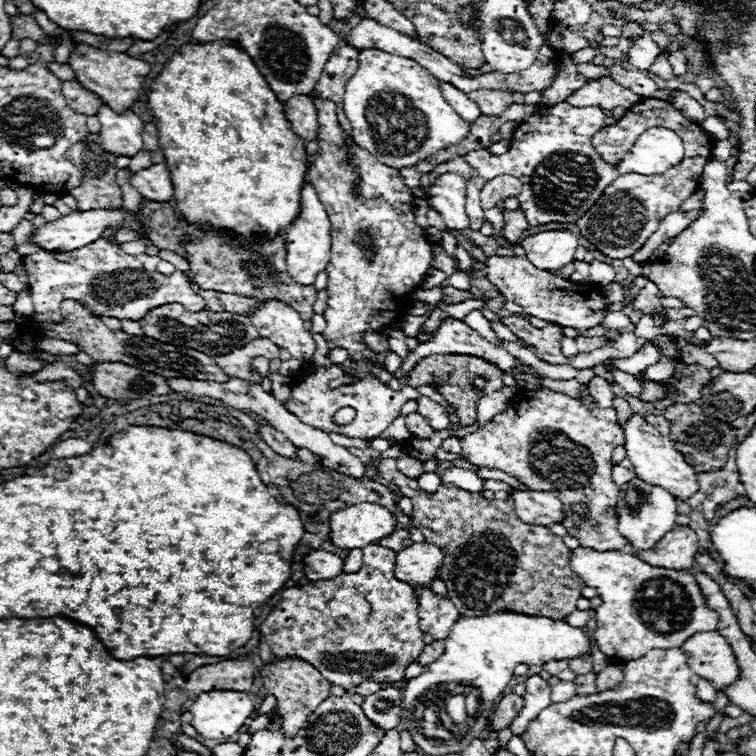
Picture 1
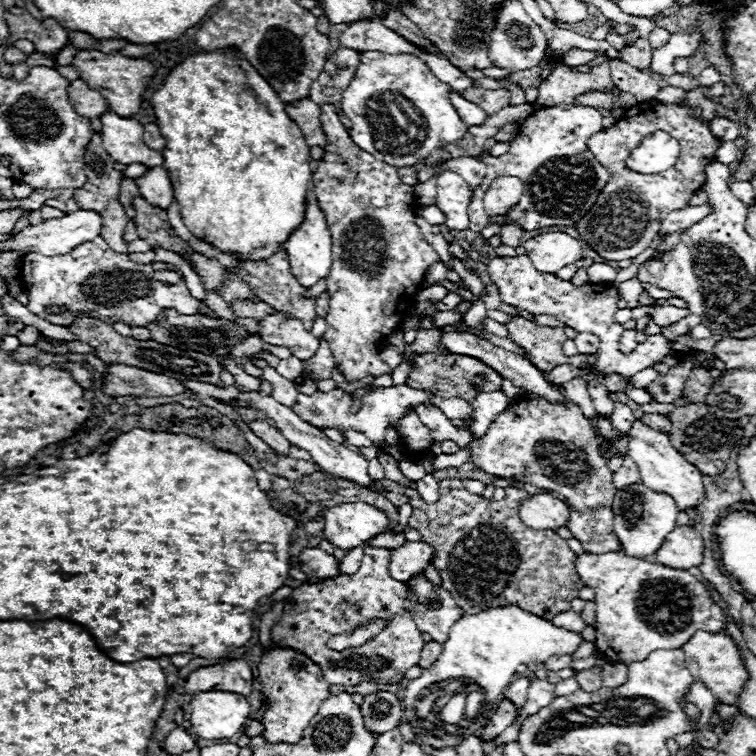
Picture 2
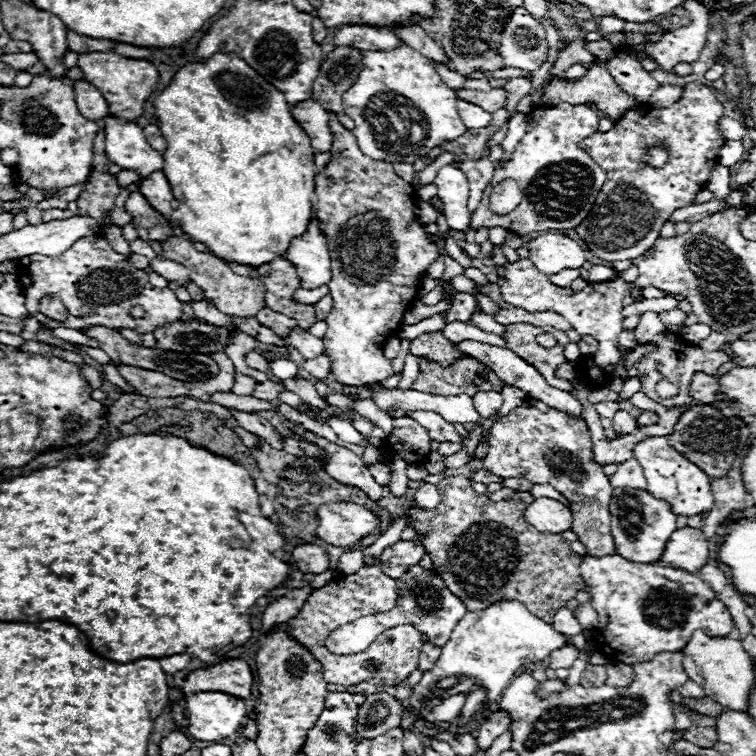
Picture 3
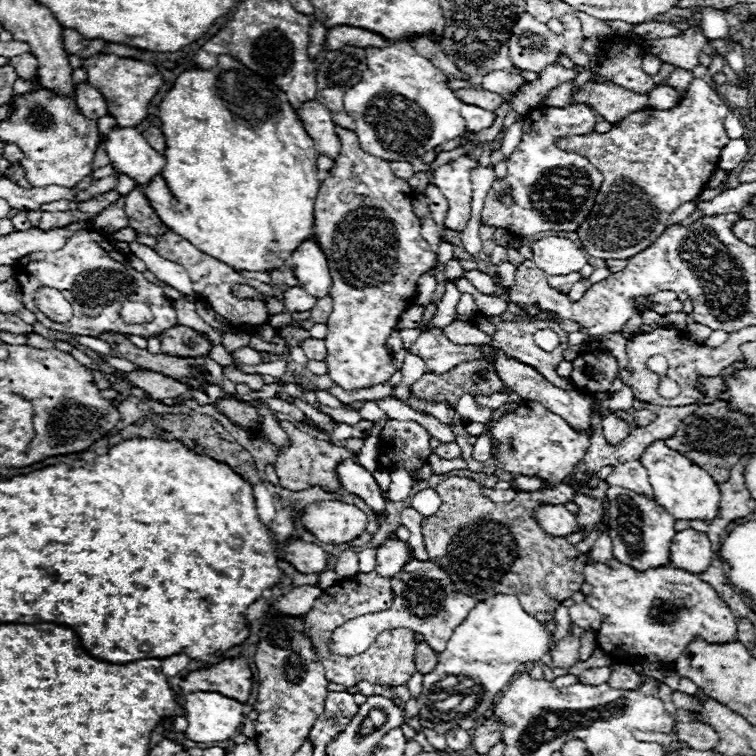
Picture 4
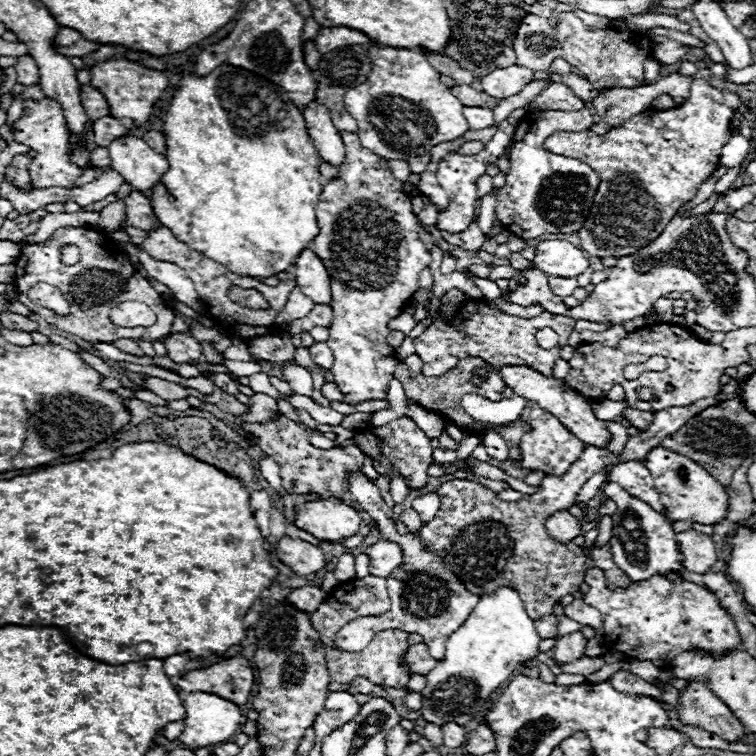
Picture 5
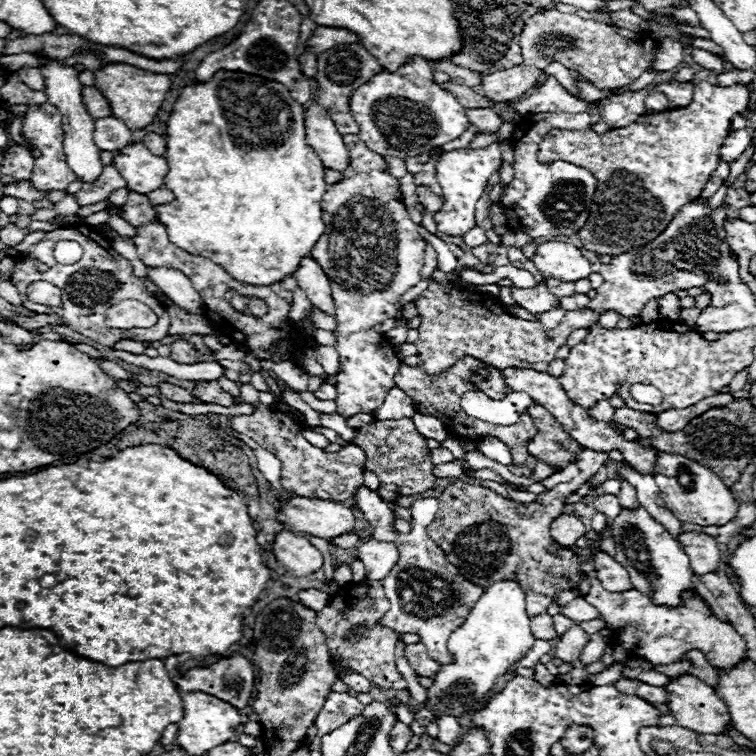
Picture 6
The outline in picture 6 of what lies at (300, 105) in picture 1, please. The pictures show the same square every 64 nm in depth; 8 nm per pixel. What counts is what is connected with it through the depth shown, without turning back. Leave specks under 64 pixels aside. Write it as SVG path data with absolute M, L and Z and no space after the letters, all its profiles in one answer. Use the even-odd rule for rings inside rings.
M318 104L306 108L306 140L326 168L344 172L350 160L348 148L328 112Z

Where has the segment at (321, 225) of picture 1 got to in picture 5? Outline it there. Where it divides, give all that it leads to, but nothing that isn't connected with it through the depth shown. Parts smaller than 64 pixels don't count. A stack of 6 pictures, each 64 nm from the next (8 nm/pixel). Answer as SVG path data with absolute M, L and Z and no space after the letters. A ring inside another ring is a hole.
M306 248L294 264L292 270L300 290L316 304L330 304L330 276L320 258Z

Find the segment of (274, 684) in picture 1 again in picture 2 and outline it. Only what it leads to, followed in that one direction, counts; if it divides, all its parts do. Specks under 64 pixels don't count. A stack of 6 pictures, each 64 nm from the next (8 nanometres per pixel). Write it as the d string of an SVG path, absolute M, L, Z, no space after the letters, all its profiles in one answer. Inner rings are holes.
M272 644L262 652L262 658L258 662L258 678L262 684L264 702L268 704L268 710L260 718L264 724L262 736L266 738L266 742L300 742L302 732L310 724L312 716L316 716L320 704L330 696L330 684L324 680L320 666L302 652Z

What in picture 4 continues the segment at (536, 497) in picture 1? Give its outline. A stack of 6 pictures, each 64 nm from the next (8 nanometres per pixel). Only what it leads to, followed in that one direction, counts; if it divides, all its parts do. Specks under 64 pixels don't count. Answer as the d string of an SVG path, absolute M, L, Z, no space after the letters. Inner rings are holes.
M542 506L536 512L536 520L544 528L544 532L558 538L566 538L568 534L578 532L576 516L568 512L564 506Z

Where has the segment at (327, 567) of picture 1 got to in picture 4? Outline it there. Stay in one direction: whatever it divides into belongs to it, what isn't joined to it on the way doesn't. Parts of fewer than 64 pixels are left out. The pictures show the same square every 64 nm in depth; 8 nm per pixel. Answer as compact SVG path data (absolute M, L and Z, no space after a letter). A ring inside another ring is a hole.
M286 540L282 546L282 560L290 562L302 574L320 574L326 570L328 554L318 546L302 540Z

